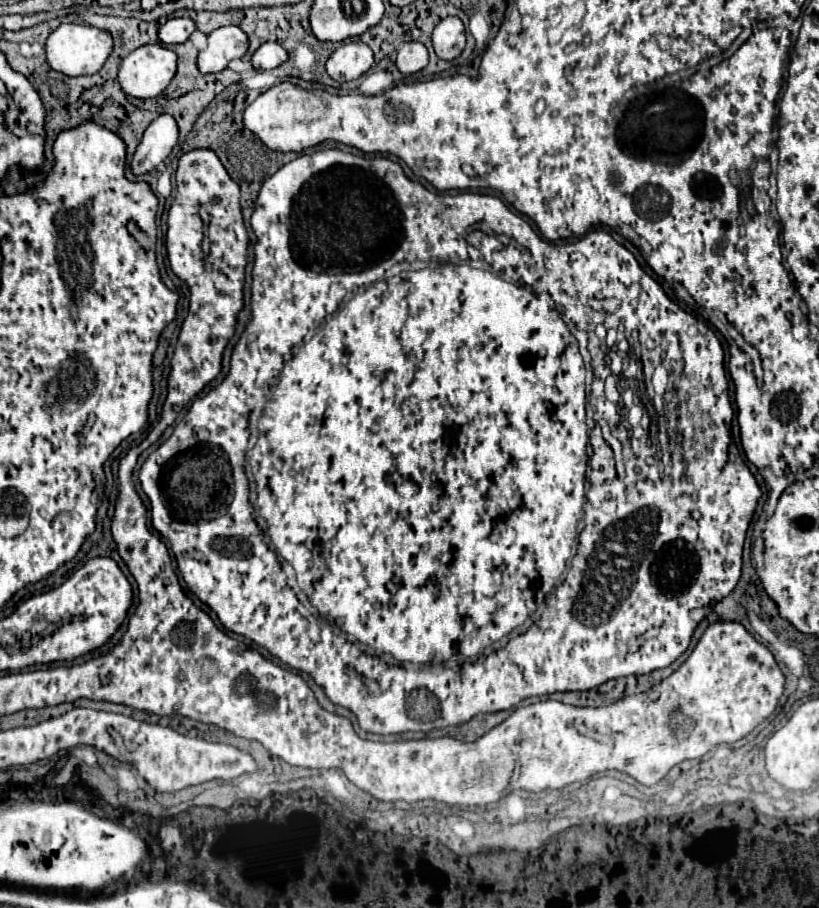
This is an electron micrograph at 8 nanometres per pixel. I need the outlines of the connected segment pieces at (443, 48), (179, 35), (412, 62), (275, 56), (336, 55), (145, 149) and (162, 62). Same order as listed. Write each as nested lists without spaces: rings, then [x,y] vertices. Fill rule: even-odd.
[[[444,18],[432,34],[436,56],[442,60],[454,60],[462,54],[466,46],[464,24],[460,18]]]
[[[170,18],[160,28],[160,42],[164,44],[184,44],[190,34],[196,30],[196,24],[192,18]]]
[[[406,42],[398,50],[396,66],[402,74],[416,74],[428,64],[428,50],[422,42]]]
[[[266,42],[254,52],[252,66],[256,70],[272,70],[286,60],[288,60],[288,52],[278,42]]]
[[[348,42],[332,52],[326,62],[326,72],[336,82],[356,80],[374,64],[374,52],[362,42]]]
[[[170,114],[158,116],[144,132],[136,154],[132,158],[132,172],[136,176],[158,168],[178,142],[178,126]]]
[[[162,44],[140,46],[130,52],[118,72],[120,86],[134,98],[154,98],[176,74],[176,54]]]

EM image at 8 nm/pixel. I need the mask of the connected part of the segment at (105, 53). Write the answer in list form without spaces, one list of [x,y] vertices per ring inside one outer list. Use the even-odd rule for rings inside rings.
[[[62,24],[58,26],[46,42],[46,56],[52,70],[62,72],[66,76],[84,76],[96,74],[112,52],[112,36],[106,30],[98,30],[94,26],[84,24]]]

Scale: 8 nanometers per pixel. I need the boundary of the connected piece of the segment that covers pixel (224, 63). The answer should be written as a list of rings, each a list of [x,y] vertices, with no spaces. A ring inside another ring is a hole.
[[[224,26],[208,36],[208,46],[198,54],[202,74],[216,74],[228,68],[230,60],[242,58],[248,50],[248,38],[238,26]]]

